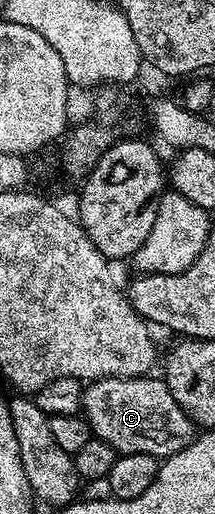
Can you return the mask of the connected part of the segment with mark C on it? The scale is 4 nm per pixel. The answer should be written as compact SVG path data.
M146 374L131 378L94 380L84 389L83 415L89 421L89 429L96 439L107 442L107 446L122 456L152 456L154 452L165 452L168 456L173 456L195 439L195 425L189 415L179 406L179 402L175 402L175 398L171 398L171 390L167 390L164 379L152 380L153 378Z

